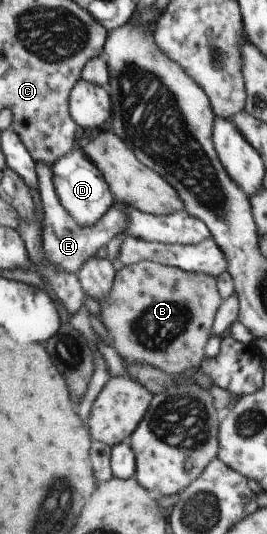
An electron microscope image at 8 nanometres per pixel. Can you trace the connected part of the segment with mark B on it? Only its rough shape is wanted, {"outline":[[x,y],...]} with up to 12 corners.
{"outline":[[147,260],[101,302],[125,362],[203,363],[214,277]]}

